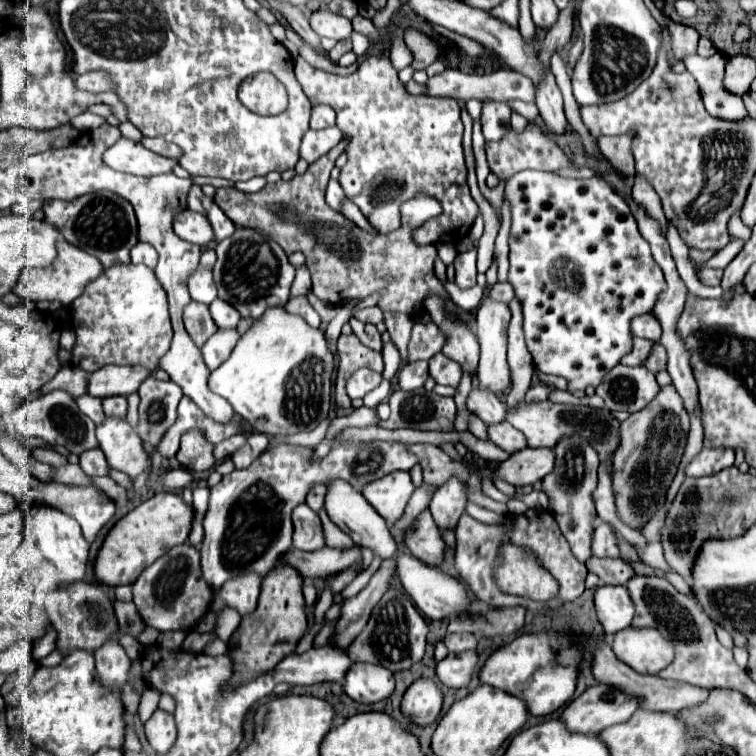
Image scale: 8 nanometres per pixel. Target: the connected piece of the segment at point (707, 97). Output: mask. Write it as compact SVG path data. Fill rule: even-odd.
M692 54L684 58L684 64L686 70L696 78L704 98L704 106L712 116L724 120L740 120L748 116L742 98L724 88L724 54L714 54L710 58Z

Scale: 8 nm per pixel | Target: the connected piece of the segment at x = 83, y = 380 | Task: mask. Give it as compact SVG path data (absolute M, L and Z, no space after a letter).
M62 366L60 372L44 384L36 394L48 394L52 390L66 390L70 396L78 398L86 394L86 384L88 384L88 372L80 370L78 366Z

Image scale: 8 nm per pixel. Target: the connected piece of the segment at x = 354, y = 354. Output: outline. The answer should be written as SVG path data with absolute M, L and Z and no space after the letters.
M354 334L340 336L338 338L338 376L336 376L336 404L350 408L350 398L346 394L346 380L358 370L358 368L370 368L376 372L384 370L382 354L374 352L372 348L364 346Z

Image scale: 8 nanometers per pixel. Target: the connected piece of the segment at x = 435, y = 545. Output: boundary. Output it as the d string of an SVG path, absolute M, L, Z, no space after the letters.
M424 510L418 520L412 524L412 528L406 532L406 546L408 552L424 562L426 566L440 568L444 562L446 544L442 540L440 528L436 526L430 510Z

